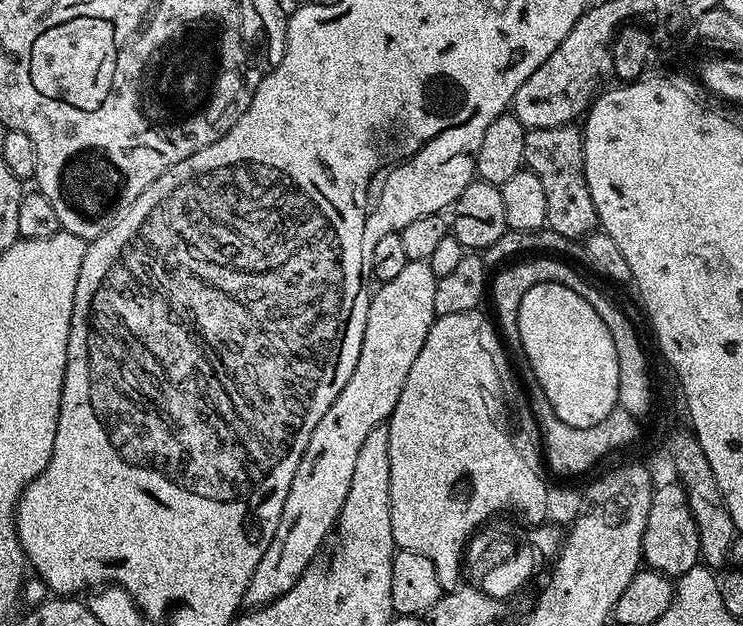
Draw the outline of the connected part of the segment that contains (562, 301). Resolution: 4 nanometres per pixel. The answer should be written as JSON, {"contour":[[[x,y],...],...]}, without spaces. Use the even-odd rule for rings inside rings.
{"contour":[[[562,284],[533,286],[519,293],[517,322],[525,356],[533,366],[534,374],[557,418],[571,428],[588,428],[597,426],[598,422],[602,422],[618,407],[618,357],[614,350],[614,340],[610,338],[605,323],[598,318],[597,311],[585,298]]]}

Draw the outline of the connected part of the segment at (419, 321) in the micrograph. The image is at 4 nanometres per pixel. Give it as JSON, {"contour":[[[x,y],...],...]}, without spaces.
{"contour":[[[409,260],[396,277],[383,281],[380,289],[371,293],[366,314],[366,330],[362,350],[358,354],[358,366],[354,366],[354,374],[342,386],[338,398],[322,414],[322,422],[314,426],[314,434],[310,434],[310,442],[298,462],[298,470],[294,470],[294,482],[290,482],[290,490],[286,494],[286,502],[282,506],[282,518],[278,518],[278,530],[274,530],[274,538],[270,538],[270,546],[266,546],[266,554],[262,554],[262,562],[254,570],[250,578],[250,586],[246,586],[244,604],[255,610],[282,598],[290,586],[302,578],[302,574],[317,559],[316,551],[329,539],[330,533],[340,519],[340,511],[346,502],[346,494],[350,494],[350,477],[354,475],[354,465],[358,459],[358,450],[362,442],[374,430],[374,426],[385,423],[391,416],[394,406],[398,406],[398,397],[402,394],[402,386],[406,386],[406,374],[410,374],[410,366],[414,366],[414,358],[422,351],[422,342],[426,342],[426,334],[430,334],[430,326],[436,320],[434,310],[434,286],[438,277],[430,270],[426,260]]]}

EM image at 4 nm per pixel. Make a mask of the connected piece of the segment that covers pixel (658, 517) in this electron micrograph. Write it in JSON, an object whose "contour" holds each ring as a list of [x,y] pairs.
{"contour":[[[679,482],[664,484],[655,489],[650,502],[650,514],[646,518],[642,560],[649,569],[662,572],[669,578],[686,574],[695,564],[701,563],[698,530],[690,514],[688,499]]]}

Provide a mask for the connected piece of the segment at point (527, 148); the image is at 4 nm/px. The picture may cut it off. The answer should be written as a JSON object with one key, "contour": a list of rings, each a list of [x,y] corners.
{"contour":[[[575,123],[527,129],[524,133],[524,162],[542,182],[546,194],[547,227],[573,242],[589,235],[598,221],[584,177],[584,138],[581,129]]]}

